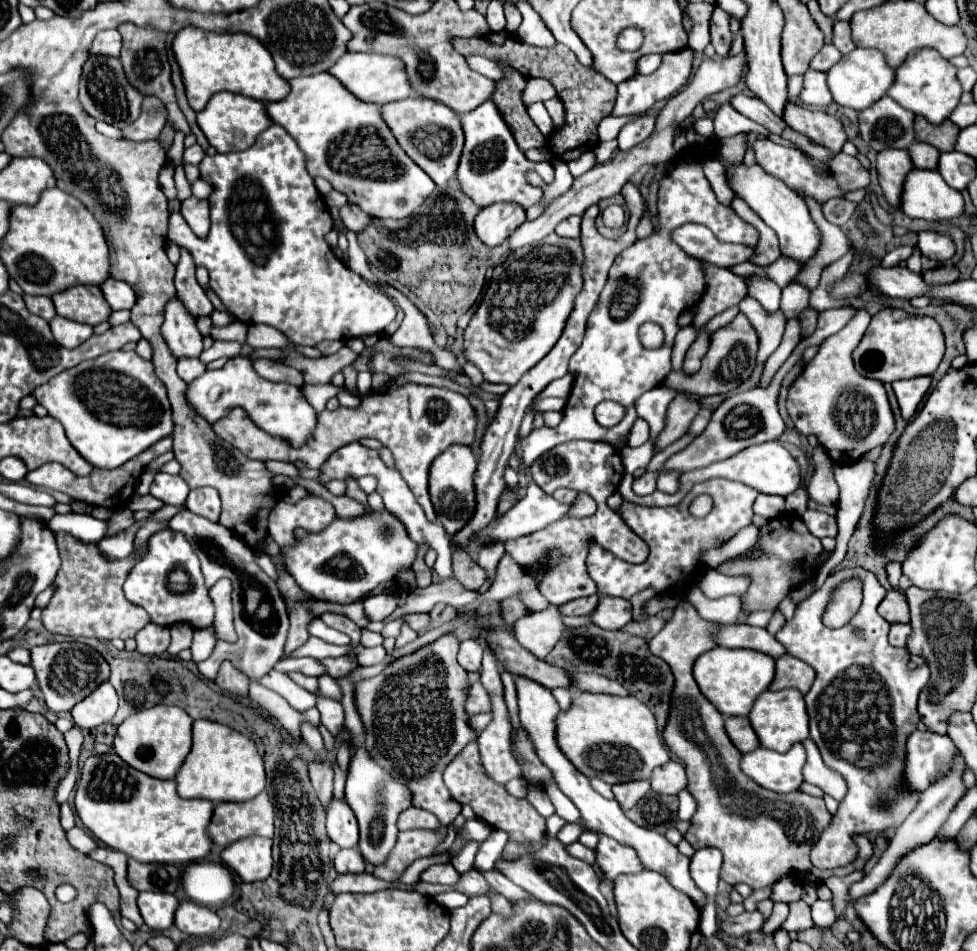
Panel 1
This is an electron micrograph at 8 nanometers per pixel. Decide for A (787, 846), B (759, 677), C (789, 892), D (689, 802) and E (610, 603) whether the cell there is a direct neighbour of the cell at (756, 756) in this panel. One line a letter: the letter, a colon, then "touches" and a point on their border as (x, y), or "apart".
A: touches (758, 784)
B: apart
C: apart
D: apart
E: apart

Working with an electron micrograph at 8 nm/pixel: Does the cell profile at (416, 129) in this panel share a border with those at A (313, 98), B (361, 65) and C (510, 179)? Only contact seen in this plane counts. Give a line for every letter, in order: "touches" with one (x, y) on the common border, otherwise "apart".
A: touches (403, 149)
B: touches (397, 100)
C: touches (462, 147)

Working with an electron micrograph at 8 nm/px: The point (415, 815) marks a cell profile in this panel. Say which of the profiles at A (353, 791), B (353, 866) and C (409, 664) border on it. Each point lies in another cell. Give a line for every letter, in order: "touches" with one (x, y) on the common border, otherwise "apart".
A: touches (399, 815)
B: apart
C: touches (429, 812)

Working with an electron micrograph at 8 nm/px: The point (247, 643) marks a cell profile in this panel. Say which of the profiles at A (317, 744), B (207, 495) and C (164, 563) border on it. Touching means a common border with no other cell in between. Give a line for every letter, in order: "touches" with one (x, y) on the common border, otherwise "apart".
A: touches (309, 724)
B: touches (200, 514)
C: touches (191, 546)

